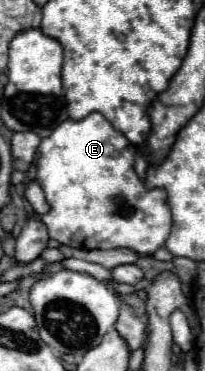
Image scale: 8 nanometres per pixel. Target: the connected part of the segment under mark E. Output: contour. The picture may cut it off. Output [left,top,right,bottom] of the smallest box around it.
[35,112,171,256]

